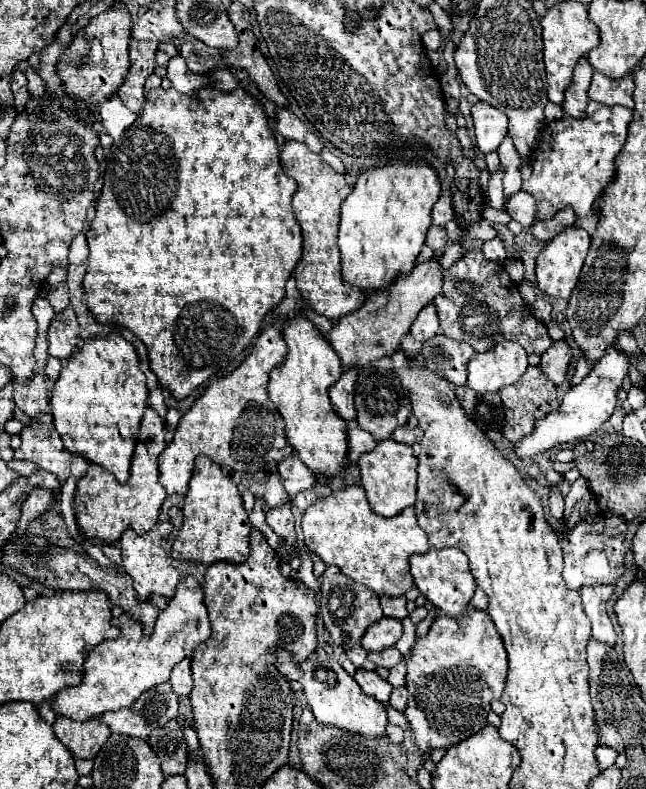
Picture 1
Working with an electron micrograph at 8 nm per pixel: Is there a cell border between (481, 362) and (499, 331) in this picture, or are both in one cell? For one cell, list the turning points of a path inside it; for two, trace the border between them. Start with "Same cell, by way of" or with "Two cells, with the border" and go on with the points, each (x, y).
Two cells, with the border (475, 352), (486, 352), (498, 343), (511, 341), (522, 345), (528, 354)

